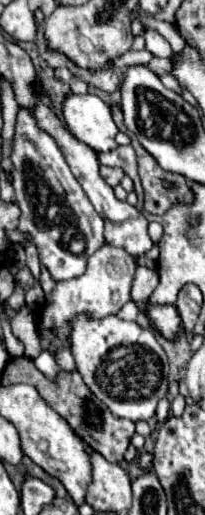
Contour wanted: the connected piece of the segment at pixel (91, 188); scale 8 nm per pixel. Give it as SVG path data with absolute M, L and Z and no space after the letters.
M43 92L43 96L41 96L41 102L37 104L37 108L33 110L33 114L35 114L35 118L37 118L39 128L45 130L47 134L51 134L51 136L55 138L55 142L61 146L61 150L63 150L63 154L65 154L65 158L67 158L67 164L69 164L73 176L79 180L81 188L85 190L87 198L89 198L91 204L95 206L97 214L105 220L105 242L111 244L111 246L125 248L125 250L127 250L129 254L133 254L135 258L141 256L141 254L145 254L147 250L151 250L151 248L153 248L153 240L151 240L151 236L149 236L149 232L147 232L147 226L149 226L147 218L145 218L135 206L131 206L129 202L121 202L121 200L115 198L113 188L111 188L111 186L101 178L101 174L99 174L97 154L95 154L91 148L87 148L83 142L79 142L77 138L73 138L73 134L69 134L69 132L61 126L61 122L59 122L59 118L57 118L57 114L53 112L51 102L49 102L49 98L47 98L45 92Z

